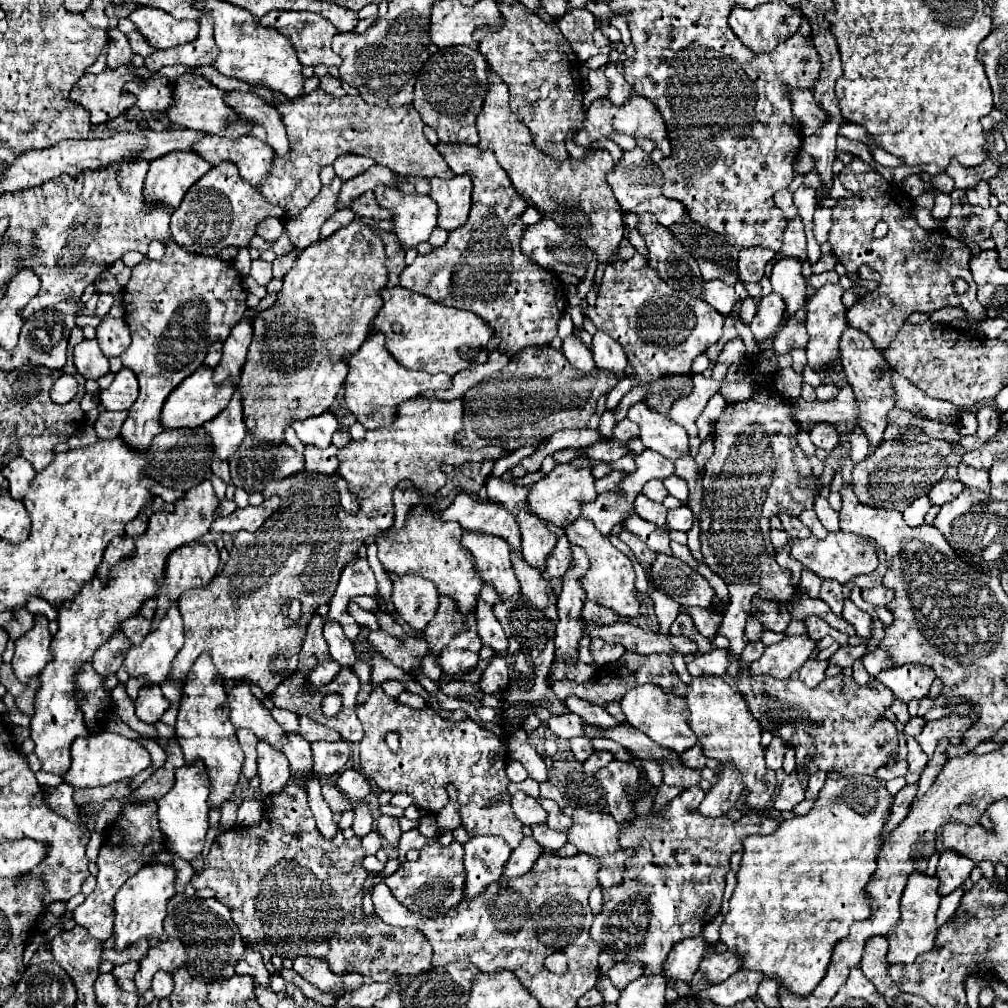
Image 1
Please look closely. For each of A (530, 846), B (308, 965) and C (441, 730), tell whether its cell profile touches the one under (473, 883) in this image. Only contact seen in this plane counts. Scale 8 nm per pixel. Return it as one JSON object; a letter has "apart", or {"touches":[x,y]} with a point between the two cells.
{"A":{"touches":[507,860]},"B":"apart","C":{"touches":[495,835]}}

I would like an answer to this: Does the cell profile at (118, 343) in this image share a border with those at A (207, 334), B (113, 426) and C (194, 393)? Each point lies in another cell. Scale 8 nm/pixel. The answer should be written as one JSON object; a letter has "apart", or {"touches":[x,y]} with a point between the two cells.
{"A":{"touches":[129,335]},"B":"apart","C":"apart"}

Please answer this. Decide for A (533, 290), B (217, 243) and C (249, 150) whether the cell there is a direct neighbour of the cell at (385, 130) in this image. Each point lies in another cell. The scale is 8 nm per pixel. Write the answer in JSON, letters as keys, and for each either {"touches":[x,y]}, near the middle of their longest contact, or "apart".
{"A":{"touches":[445,160]},"B":{"touches":[270,202]},"C":{"touches":[269,171]}}

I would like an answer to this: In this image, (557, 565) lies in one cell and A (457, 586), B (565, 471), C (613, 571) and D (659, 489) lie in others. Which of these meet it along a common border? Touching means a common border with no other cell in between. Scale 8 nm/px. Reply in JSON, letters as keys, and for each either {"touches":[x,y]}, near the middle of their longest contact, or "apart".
{"A":"apart","B":{"touches":[555,524]},"C":{"touches":[566,537]},"D":"apart"}

